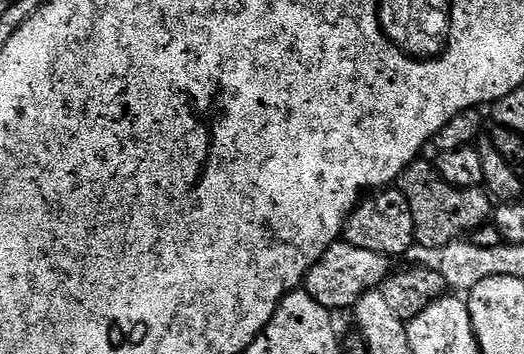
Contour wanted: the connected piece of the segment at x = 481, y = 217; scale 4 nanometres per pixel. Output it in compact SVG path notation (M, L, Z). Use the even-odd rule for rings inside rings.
M420 158L412 162L399 177L397 187L405 194L409 210L413 210L415 242L420 249L438 250L455 240L470 237L471 233L483 227L493 216L492 197L483 188L449 186L439 177L430 159Z

